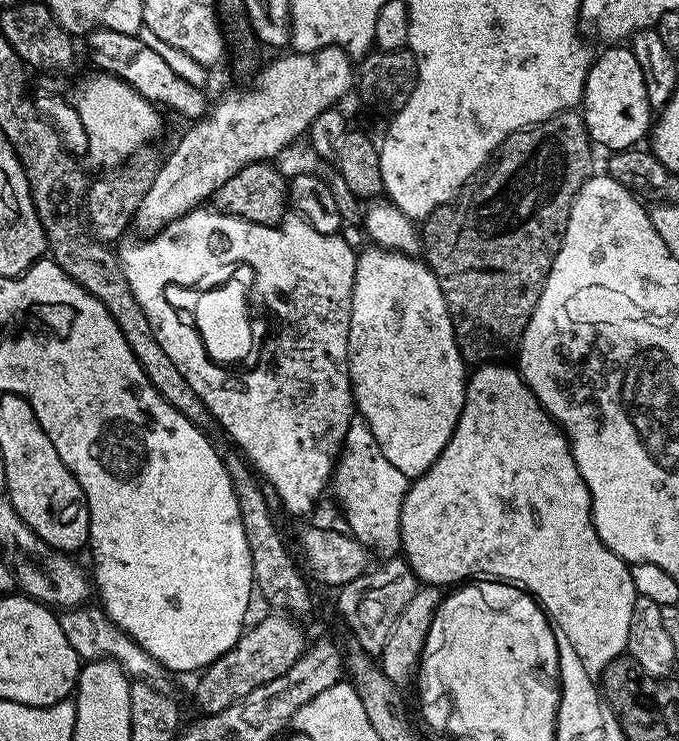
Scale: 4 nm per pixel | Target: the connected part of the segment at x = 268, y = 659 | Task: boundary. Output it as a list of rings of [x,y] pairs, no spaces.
[[[288,614],[272,615],[276,616],[268,616],[265,620],[258,621],[253,628],[251,625],[232,649],[199,673],[196,704],[201,708],[201,713],[218,712],[232,706],[258,686],[266,686],[274,678],[286,674],[306,652],[304,632],[292,621],[295,619]]]

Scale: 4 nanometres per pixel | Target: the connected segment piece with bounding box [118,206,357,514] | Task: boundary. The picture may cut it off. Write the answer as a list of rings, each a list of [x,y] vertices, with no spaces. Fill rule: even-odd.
[[[195,208],[190,214],[167,224],[155,236],[141,241],[142,244],[135,244],[130,236],[123,237],[118,244],[124,249],[120,252],[121,263],[132,260],[132,280],[128,285],[150,322],[150,330],[154,330],[154,338],[158,338],[158,346],[162,346],[170,362],[178,366],[182,378],[190,382],[190,390],[202,398],[213,421],[224,427],[225,434],[237,444],[233,445],[243,453],[253,469],[266,482],[268,479],[288,511],[308,514],[329,487],[340,450],[344,447],[346,430],[350,430],[350,422],[357,415],[356,402],[352,398],[352,379],[348,373],[348,338],[357,253],[352,252],[343,235],[327,236],[299,218],[279,224],[255,224],[209,208]],[[235,260],[249,264],[256,271],[261,290],[276,295],[276,300],[268,304],[269,310],[276,312],[281,322],[280,365],[276,372],[244,372],[241,376],[232,372],[220,373],[221,365],[208,356],[196,325],[166,300],[166,288],[171,284],[195,285],[196,280],[210,275],[219,264],[232,264]]]

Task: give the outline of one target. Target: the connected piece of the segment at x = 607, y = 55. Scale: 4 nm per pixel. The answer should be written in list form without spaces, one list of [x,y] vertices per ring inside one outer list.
[[[608,46],[604,53],[597,55],[592,61],[592,69],[588,71],[586,86],[584,87],[584,98],[582,109],[584,116],[582,122],[588,127],[588,137],[593,145],[600,144],[612,152],[620,152],[624,148],[634,148],[641,143],[640,139],[647,137],[651,133],[654,123],[654,109],[648,97],[648,87],[642,66],[638,58],[634,58],[631,47],[628,46]]]

